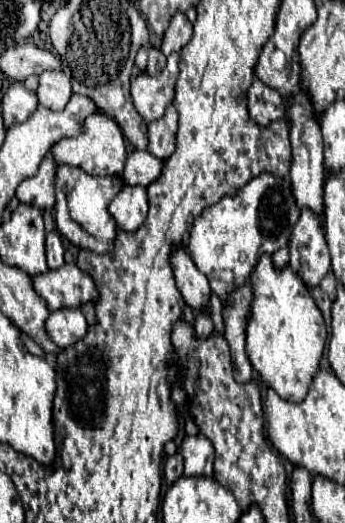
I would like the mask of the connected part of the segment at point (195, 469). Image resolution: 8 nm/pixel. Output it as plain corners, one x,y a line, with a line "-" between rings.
187,435
181,443
181,455
185,461
187,477
193,477
193,475
211,477
213,475
213,445
207,437

